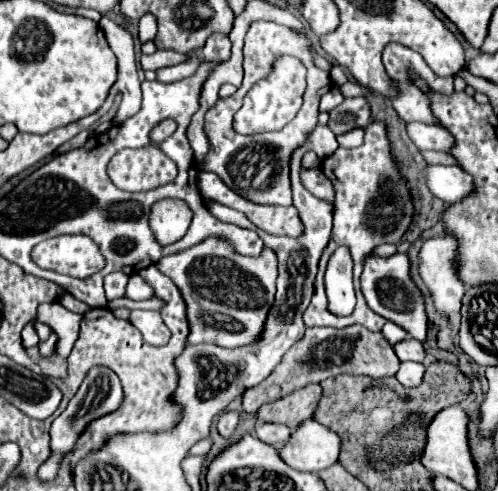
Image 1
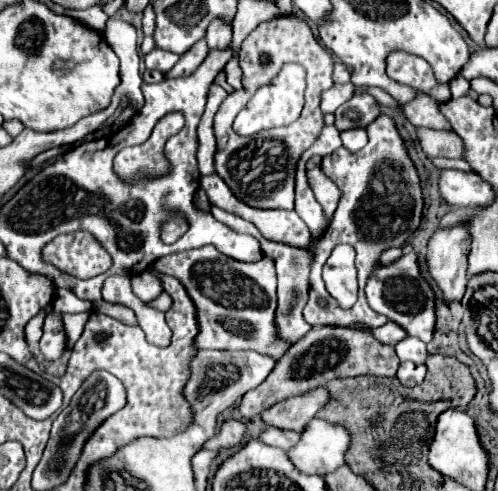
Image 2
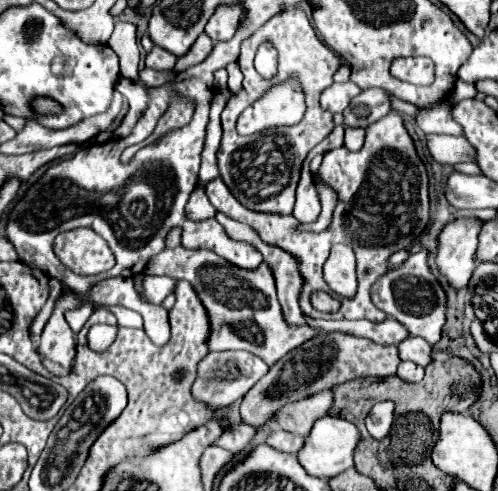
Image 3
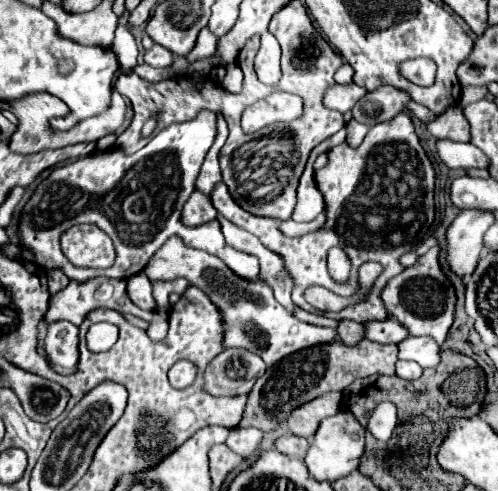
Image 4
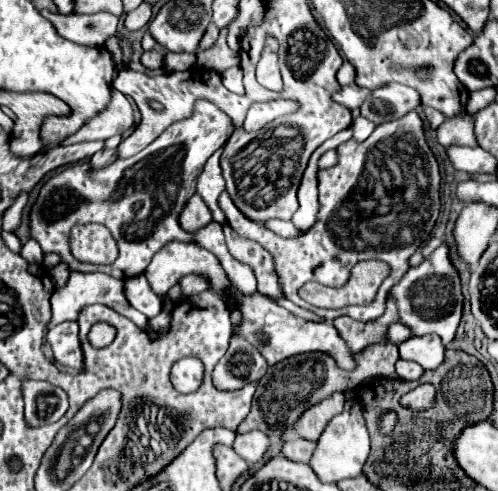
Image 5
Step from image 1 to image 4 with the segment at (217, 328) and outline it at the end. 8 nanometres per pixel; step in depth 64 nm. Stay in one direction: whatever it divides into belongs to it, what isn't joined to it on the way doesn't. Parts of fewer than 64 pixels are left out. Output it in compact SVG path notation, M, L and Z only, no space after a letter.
M164 244L160 252L152 256L150 264L152 266L148 266L148 272L146 272L150 280L186 278L194 286L198 286L210 298L210 302L218 308L222 316L224 348L250 350L258 354L266 362L268 368L296 350L308 348L316 342L328 342L336 338L336 332L332 328L312 326L284 312L284 308L276 302L272 288L262 278L256 278L256 280L240 278L226 264L222 264L220 258L204 250L192 250L192 248L186 248L184 244Z

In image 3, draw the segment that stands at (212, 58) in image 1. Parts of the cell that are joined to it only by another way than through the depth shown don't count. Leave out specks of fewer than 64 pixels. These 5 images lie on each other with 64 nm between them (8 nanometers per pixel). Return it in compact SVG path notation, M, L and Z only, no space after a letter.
M220 6L214 16L206 24L206 34L214 42L226 42L234 36L240 20L240 8L236 6Z

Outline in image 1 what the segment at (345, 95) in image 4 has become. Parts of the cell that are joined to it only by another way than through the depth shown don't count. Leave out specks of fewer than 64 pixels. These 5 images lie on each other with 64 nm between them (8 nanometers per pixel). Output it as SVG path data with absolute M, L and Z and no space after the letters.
M332 88L330 92L326 92L326 94L322 96L322 100L320 100L320 110L322 110L322 112L330 112L330 110L336 108L342 100L344 100L344 96L342 96L336 88Z

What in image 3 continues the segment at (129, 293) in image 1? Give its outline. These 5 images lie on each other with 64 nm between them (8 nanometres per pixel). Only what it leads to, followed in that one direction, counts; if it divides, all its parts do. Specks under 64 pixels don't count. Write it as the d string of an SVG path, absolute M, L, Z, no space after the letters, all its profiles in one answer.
M142 274L142 294L152 304L160 304L174 290L174 284L176 284L176 280L168 278L168 276Z

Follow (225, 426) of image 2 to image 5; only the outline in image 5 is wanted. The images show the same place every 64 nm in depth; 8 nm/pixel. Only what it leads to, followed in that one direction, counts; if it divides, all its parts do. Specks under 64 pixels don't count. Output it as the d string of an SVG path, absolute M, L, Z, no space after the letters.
M250 430L246 434L236 434L236 440L234 440L232 448L246 462L254 464L254 462L262 460L262 456L268 450L268 446L270 446L270 440L268 440L268 436L264 436L264 432Z

